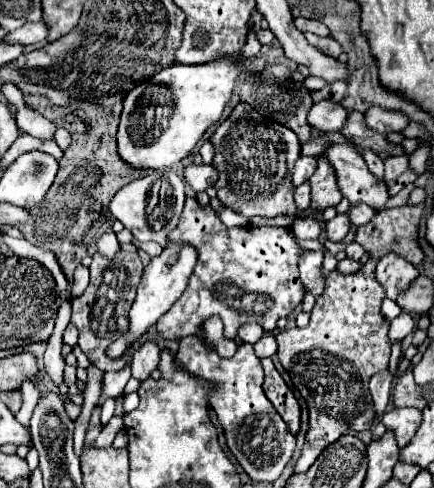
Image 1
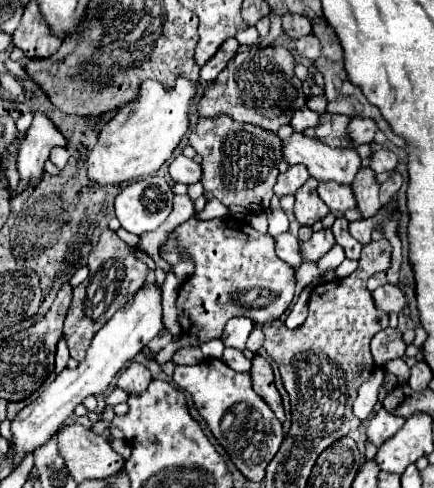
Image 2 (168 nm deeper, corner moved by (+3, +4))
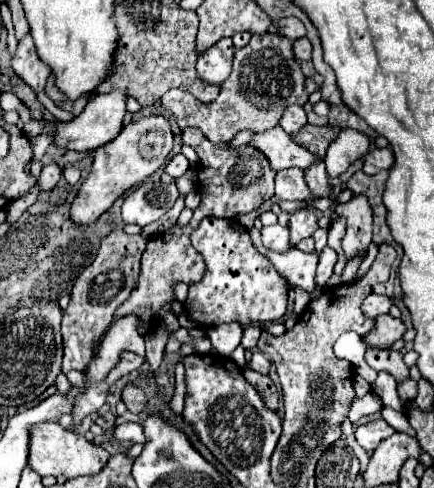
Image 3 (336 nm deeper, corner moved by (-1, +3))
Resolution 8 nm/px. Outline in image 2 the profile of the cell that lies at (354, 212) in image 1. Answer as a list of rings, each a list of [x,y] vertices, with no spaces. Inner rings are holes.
[[[318,183],[318,195],[324,199],[324,203],[330,207],[332,213],[340,215],[354,207],[352,189],[338,183]]]

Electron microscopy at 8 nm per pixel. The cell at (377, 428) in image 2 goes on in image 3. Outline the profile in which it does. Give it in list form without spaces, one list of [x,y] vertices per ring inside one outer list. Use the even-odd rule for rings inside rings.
[[[376,418],[372,422],[366,422],[362,426],[356,428],[354,436],[356,436],[356,442],[370,454],[374,448],[378,448],[378,444],[382,440],[386,440],[388,436],[392,436],[396,430],[382,418]]]

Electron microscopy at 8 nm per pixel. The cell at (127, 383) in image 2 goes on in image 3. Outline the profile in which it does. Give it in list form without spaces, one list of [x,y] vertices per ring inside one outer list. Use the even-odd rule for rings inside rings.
[[[130,382],[130,384],[126,384],[124,390],[122,390],[122,402],[128,406],[130,412],[138,414],[138,412],[144,410],[146,394],[144,394],[144,390],[142,390],[136,382]]]

